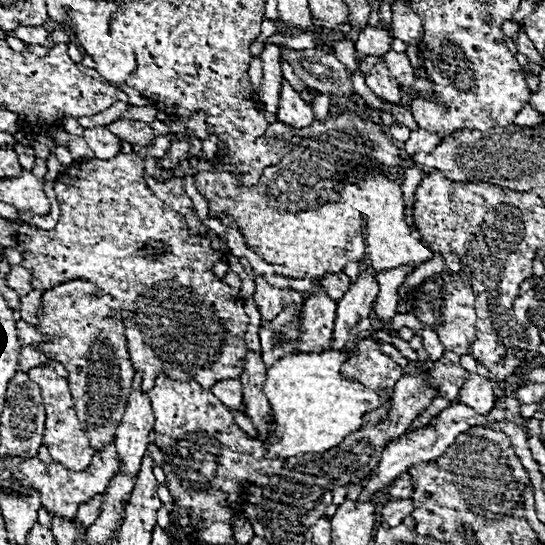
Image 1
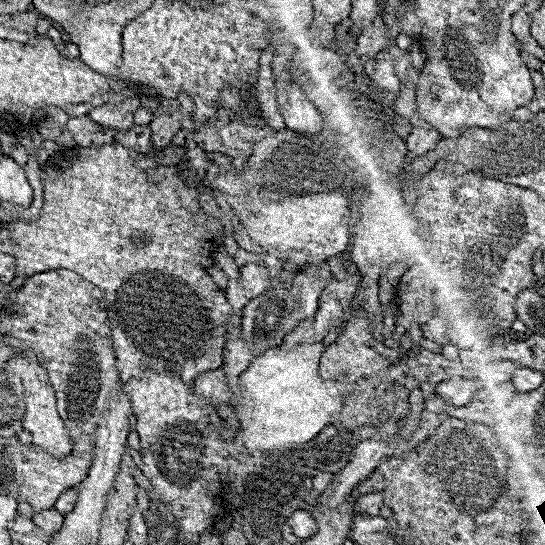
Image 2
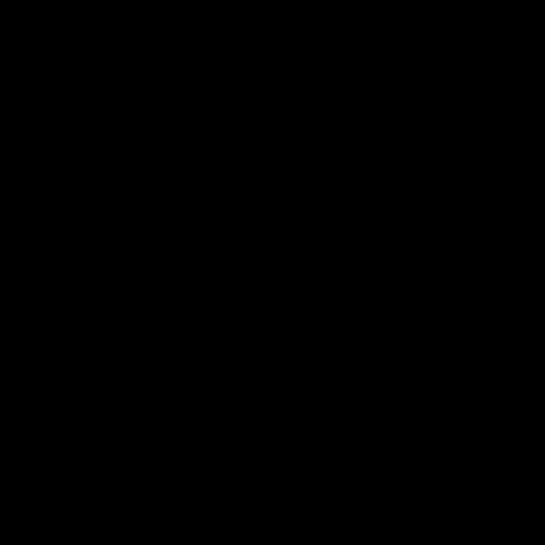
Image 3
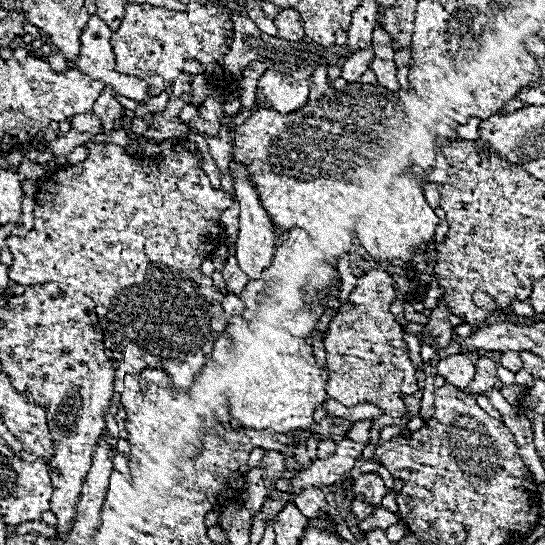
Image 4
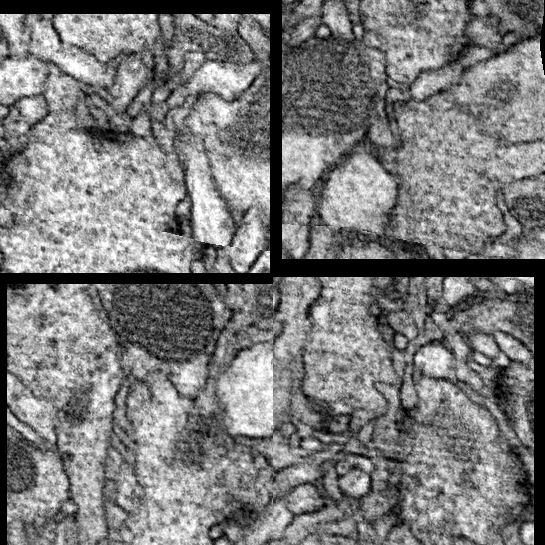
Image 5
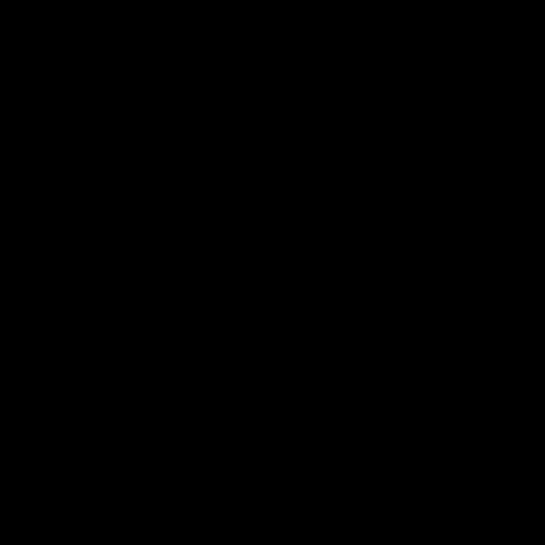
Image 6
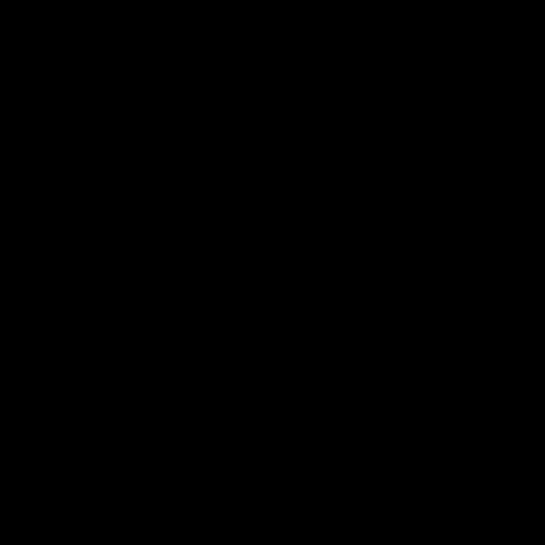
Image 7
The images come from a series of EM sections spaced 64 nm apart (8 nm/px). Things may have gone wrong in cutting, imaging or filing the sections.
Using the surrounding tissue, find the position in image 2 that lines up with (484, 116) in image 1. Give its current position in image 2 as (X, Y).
(487, 112)

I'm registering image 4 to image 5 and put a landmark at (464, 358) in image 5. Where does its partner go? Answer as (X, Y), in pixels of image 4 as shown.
(487, 373)

